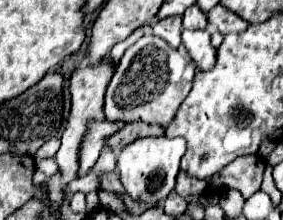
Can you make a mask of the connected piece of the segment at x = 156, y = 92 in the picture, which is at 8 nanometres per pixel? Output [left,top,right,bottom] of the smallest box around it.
[104,34,196,128]

